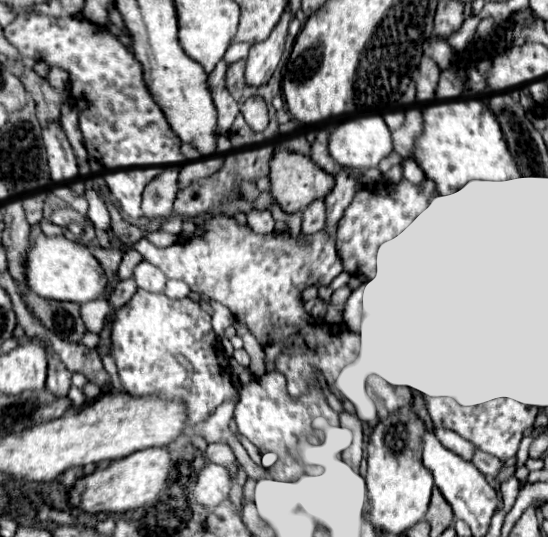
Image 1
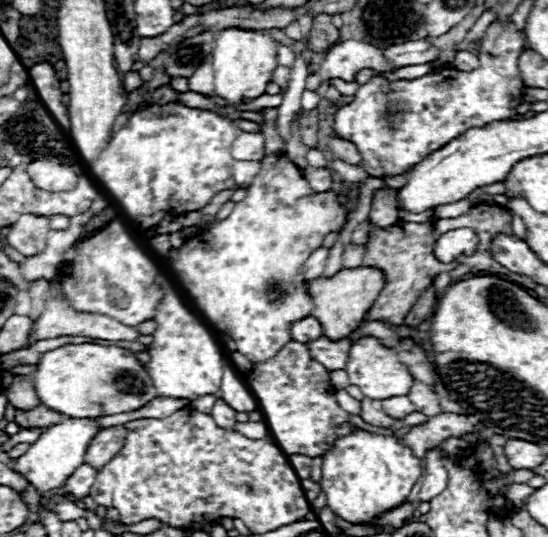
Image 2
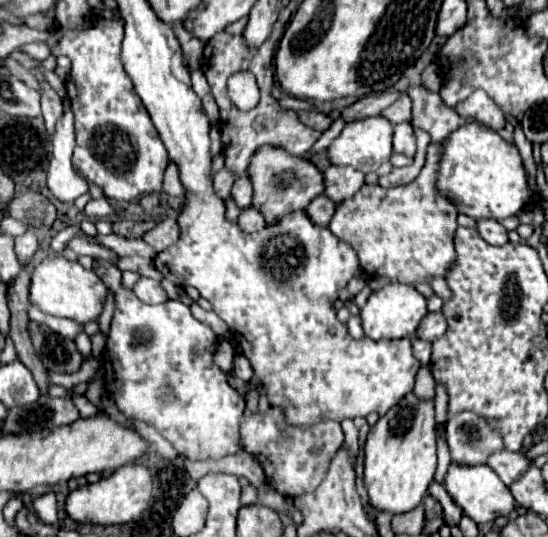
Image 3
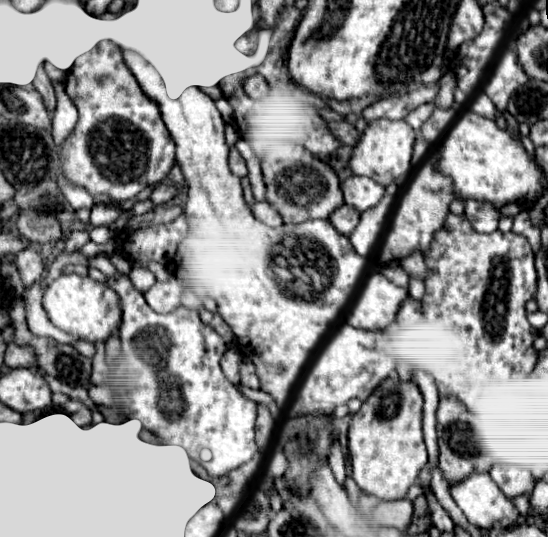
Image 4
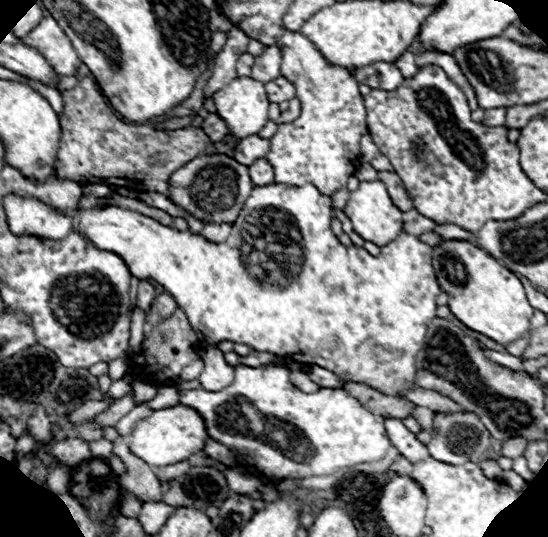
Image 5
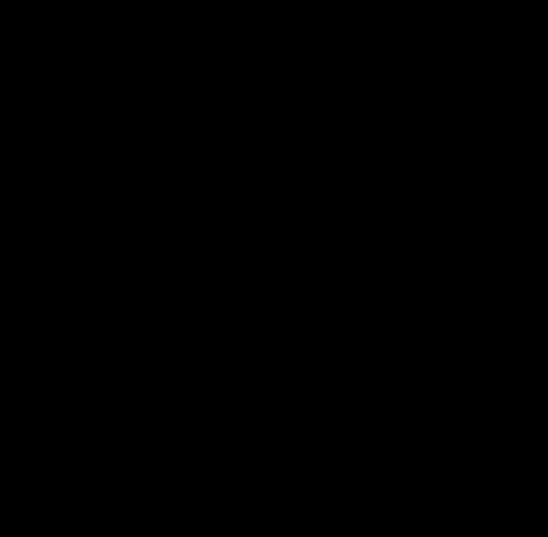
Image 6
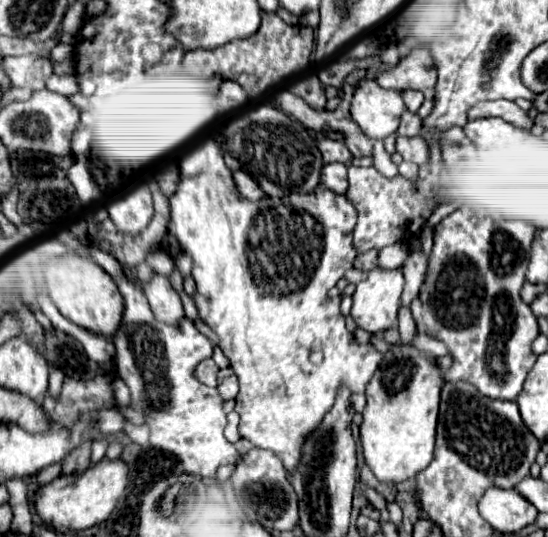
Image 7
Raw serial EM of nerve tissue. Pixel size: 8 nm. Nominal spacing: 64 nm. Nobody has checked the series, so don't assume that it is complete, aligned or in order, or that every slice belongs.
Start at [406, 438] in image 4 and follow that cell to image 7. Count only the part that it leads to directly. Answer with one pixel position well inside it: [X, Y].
[398, 432]

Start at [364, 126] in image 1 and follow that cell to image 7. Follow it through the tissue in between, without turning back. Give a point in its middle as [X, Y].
[377, 111]

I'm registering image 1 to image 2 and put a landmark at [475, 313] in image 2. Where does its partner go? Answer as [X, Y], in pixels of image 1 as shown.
[315, 85]

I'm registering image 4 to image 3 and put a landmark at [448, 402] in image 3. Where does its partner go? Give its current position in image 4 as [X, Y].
[434, 403]

